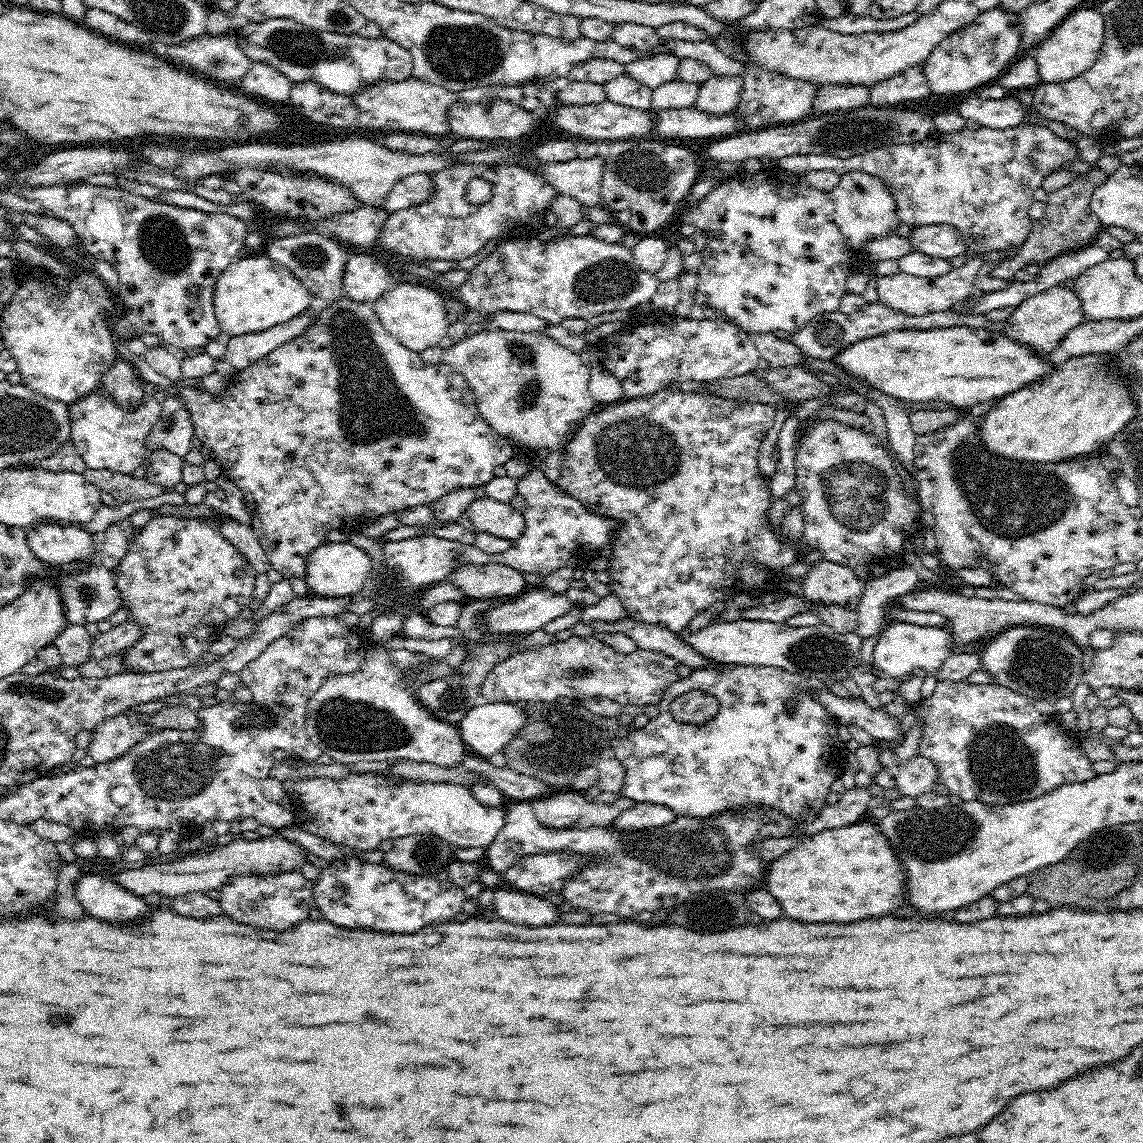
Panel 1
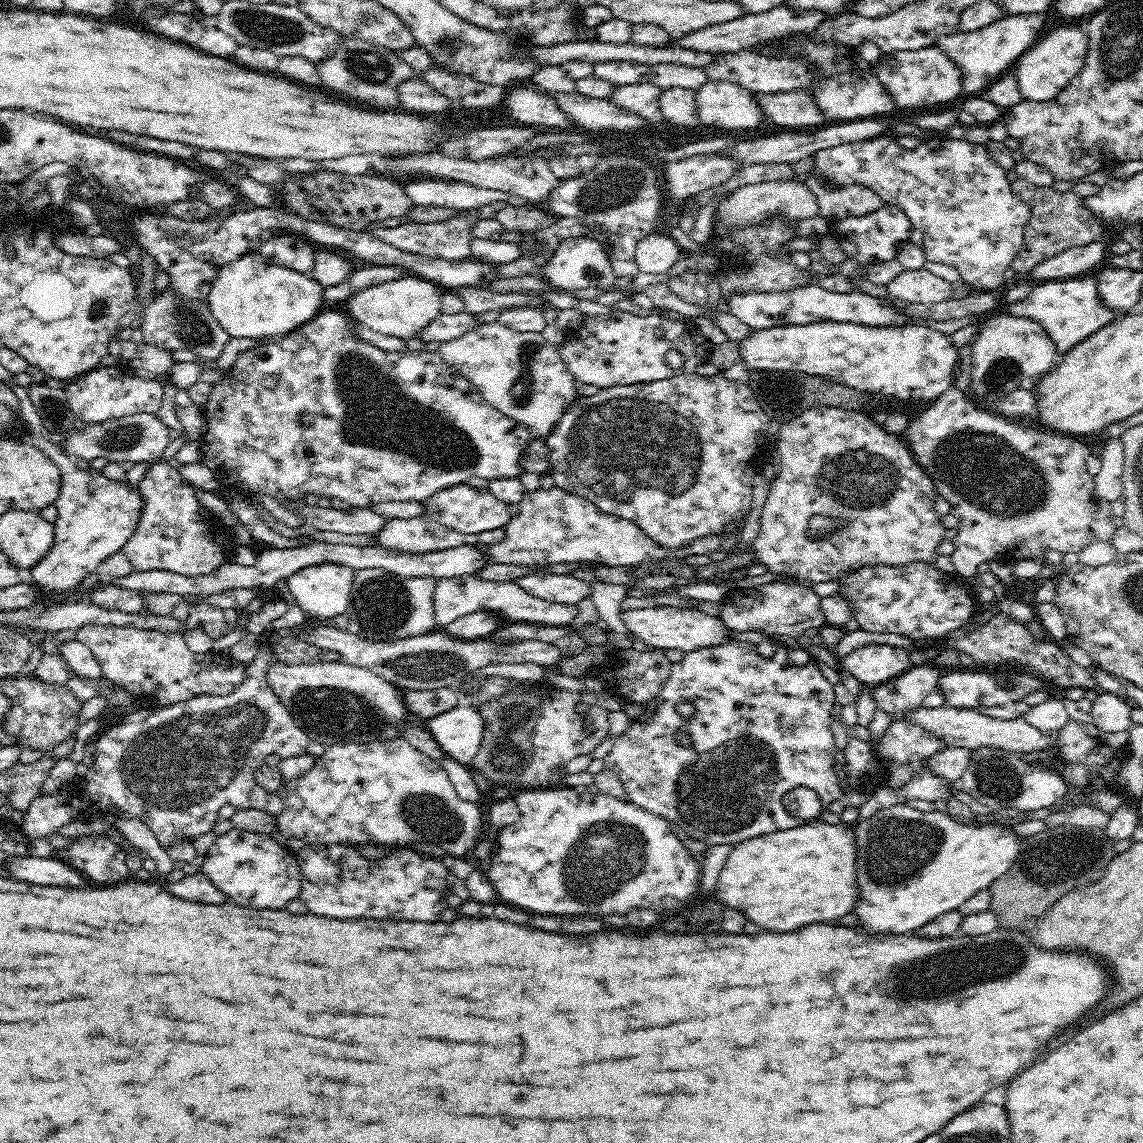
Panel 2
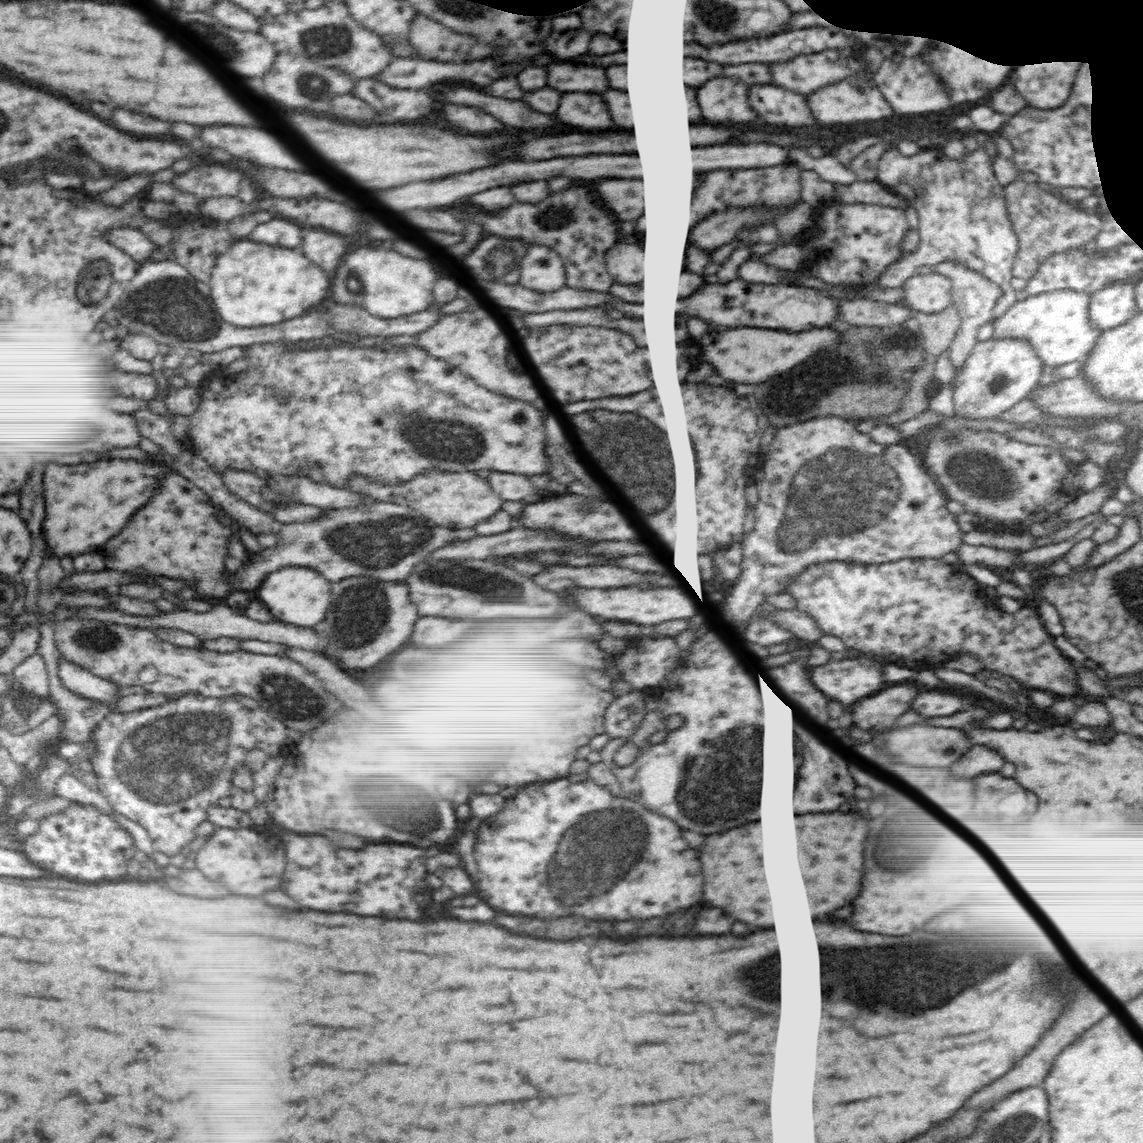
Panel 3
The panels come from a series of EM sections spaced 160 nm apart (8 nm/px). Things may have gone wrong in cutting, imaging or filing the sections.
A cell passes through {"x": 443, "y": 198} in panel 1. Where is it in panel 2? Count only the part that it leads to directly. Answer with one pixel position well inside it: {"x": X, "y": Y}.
{"x": 452, "y": 240}

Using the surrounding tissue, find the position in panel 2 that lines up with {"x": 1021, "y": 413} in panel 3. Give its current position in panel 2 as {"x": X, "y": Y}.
{"x": 1016, "y": 409}

